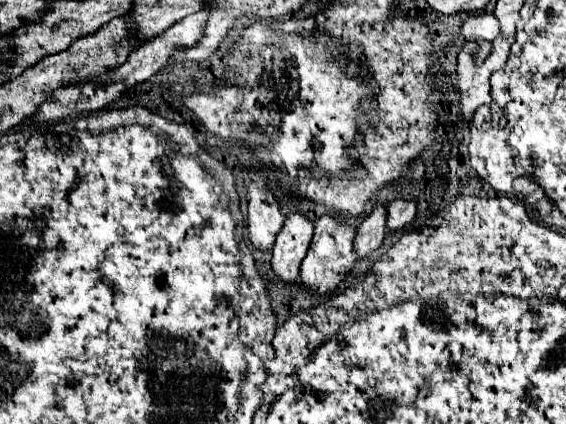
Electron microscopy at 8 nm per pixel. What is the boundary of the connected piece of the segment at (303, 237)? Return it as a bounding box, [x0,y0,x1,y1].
[272,213,314,285]

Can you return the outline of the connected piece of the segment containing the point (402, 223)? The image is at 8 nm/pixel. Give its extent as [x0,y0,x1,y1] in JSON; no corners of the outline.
[386,197,416,233]

